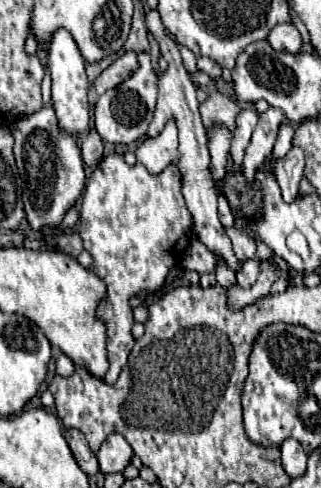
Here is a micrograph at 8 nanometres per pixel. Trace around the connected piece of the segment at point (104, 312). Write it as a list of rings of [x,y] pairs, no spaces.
[[[108,154],[94,168],[86,184],[86,192],[82,196],[82,210],[80,210],[80,220],[76,224],[76,232],[80,234],[84,248],[90,252],[94,260],[92,272],[106,282],[106,298],[102,298],[102,302],[98,304],[98,318],[106,322],[106,352],[108,352],[108,364],[110,364],[104,376],[106,384],[116,382],[134,346],[130,328],[126,328],[126,314],[132,316],[132,308],[128,304],[130,296],[136,296],[142,290],[148,290],[148,292],[158,290],[164,284],[168,270],[186,252],[188,240],[192,236],[192,228],[194,228],[192,216],[186,210],[186,202],[182,198],[182,176],[178,174],[176,164],[166,166],[160,174],[150,174],[146,166],[142,164],[128,166],[120,154]]]

